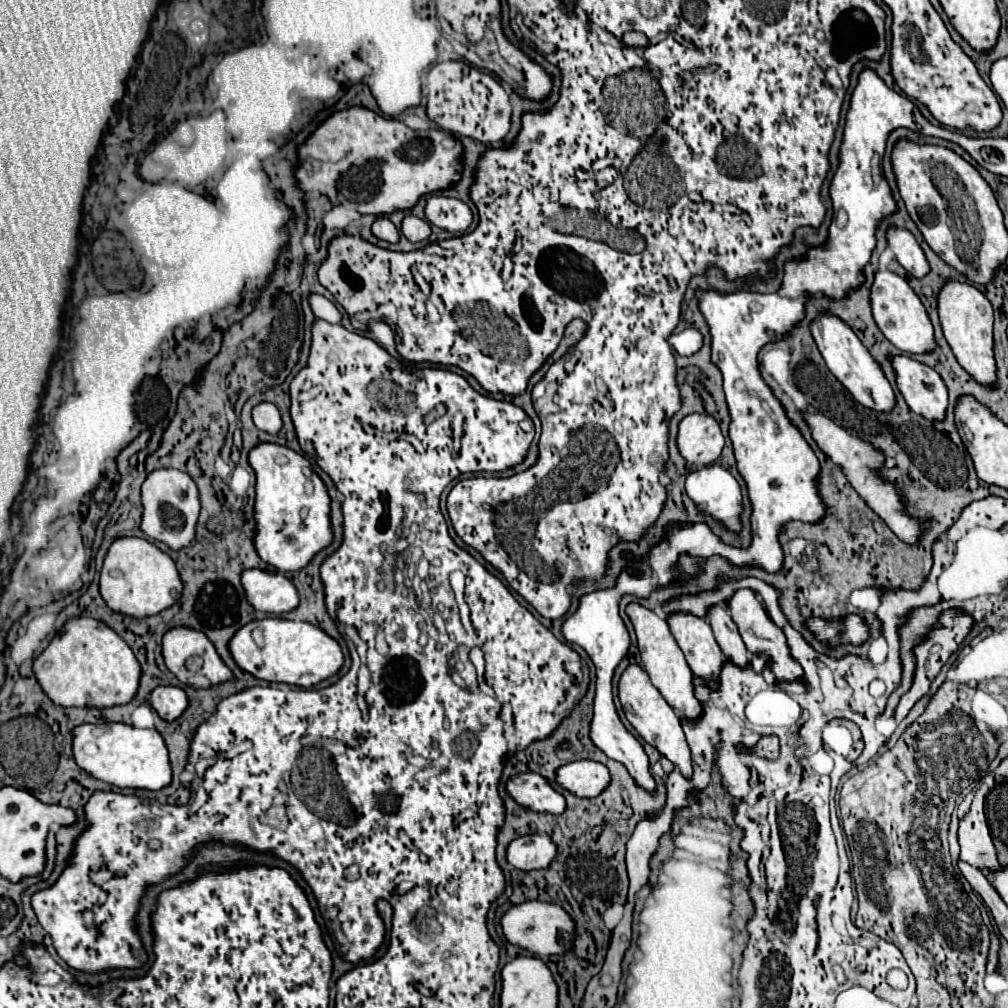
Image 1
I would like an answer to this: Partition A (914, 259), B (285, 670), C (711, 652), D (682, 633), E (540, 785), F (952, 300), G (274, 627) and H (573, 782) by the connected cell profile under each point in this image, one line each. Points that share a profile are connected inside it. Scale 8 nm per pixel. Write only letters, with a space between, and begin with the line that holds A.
A
B G
C D
E
F
H

